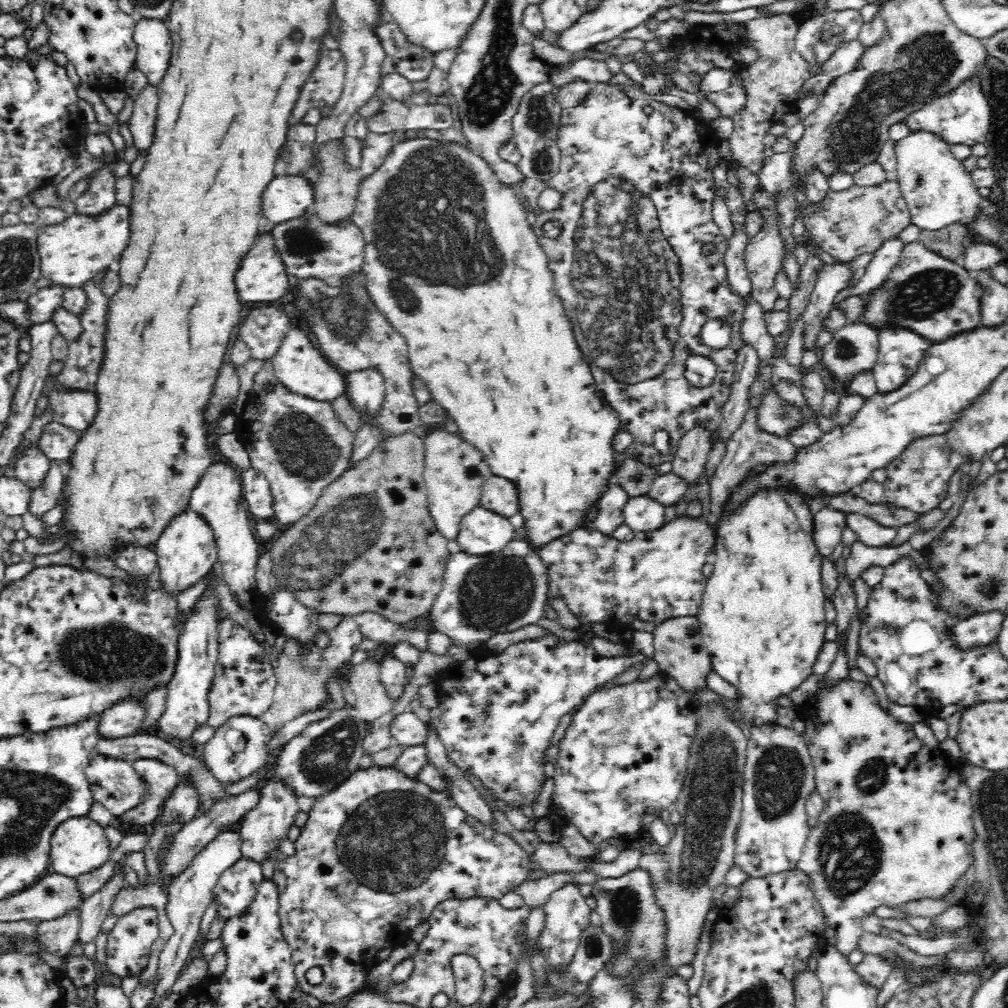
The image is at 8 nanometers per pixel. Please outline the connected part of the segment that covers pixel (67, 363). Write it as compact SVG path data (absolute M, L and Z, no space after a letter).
M94 280L88 282L82 289L87 294L87 307L79 315L83 333L77 341L69 343L68 356L63 360L64 368L60 374L54 377L54 388L58 391L94 392L99 372L103 367L106 352L105 334L107 331L109 297L105 296Z

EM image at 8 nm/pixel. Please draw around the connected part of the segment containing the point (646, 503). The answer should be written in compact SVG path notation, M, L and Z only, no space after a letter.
M647 495L630 497L623 509L623 523L632 531L654 531L665 525L665 507Z

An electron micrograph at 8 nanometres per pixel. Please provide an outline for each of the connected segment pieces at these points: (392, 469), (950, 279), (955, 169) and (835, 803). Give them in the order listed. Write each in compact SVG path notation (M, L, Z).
M404 433L395 437L387 438L374 447L372 453L362 459L358 466L345 471L335 482L332 482L316 506L312 508L302 520L295 525L280 530L271 540L272 547L268 554L272 557L272 572L279 584L279 590L287 590L303 606L318 614L333 614L338 616L355 615L364 612L378 613L392 622L402 624L412 618L418 618L422 614L431 612L438 594L442 591L445 568L448 557L448 539L438 531L434 519L428 509L428 492L425 488L423 471L425 470L425 442L424 439L414 433Z
M919 241L905 244L899 262L892 268L892 271L881 284L879 289L870 294L860 294L865 300L863 322L874 327L881 325L896 325L911 327L920 336L933 342L940 342L953 337L958 333L970 331L981 324L982 300L987 294L988 286L984 286L973 272L964 269L952 259L944 258L924 247Z
M912 131L908 137L895 142L897 170L894 178L899 182L903 197L908 205L911 222L921 230L940 230L952 222L963 222L968 233L975 235L973 224L978 212L990 217L996 227L1004 224L1002 215L994 215L999 208L998 203L979 194L972 183L971 173L966 171L962 161L952 154L951 145L944 142L939 135L927 131Z
M823 676L818 684L816 694L809 697L799 706L796 706L797 718L805 723L803 733L804 739L807 739L808 749L812 757L816 771L816 792L820 793L824 801L822 818L811 827L805 842L802 856L798 861L797 867L808 874L812 879L815 894L819 903L823 906L824 914L827 915L827 923L835 930L836 944L835 948L848 957L858 947L858 942L864 934L861 925L864 916L874 912L878 906L888 906L894 908L906 902L922 900L922 898L933 898L940 900L947 895L954 887L954 882L959 879L968 866L972 864L974 842L977 838L977 832L973 823L973 804L971 801L971 790L967 784L967 778L956 768L948 772L948 766L940 766L936 762L928 762L930 756L930 747L927 747L920 741L914 733L911 726L903 722L898 722L891 714L885 711L876 701L875 692L869 684L855 682L848 676L838 678L836 682L827 682Z

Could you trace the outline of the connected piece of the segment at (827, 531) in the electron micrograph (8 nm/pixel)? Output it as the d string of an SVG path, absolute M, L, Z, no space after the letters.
M822 509L814 513L815 542L819 553L827 557L836 550L842 530L848 528L847 514L838 510Z

